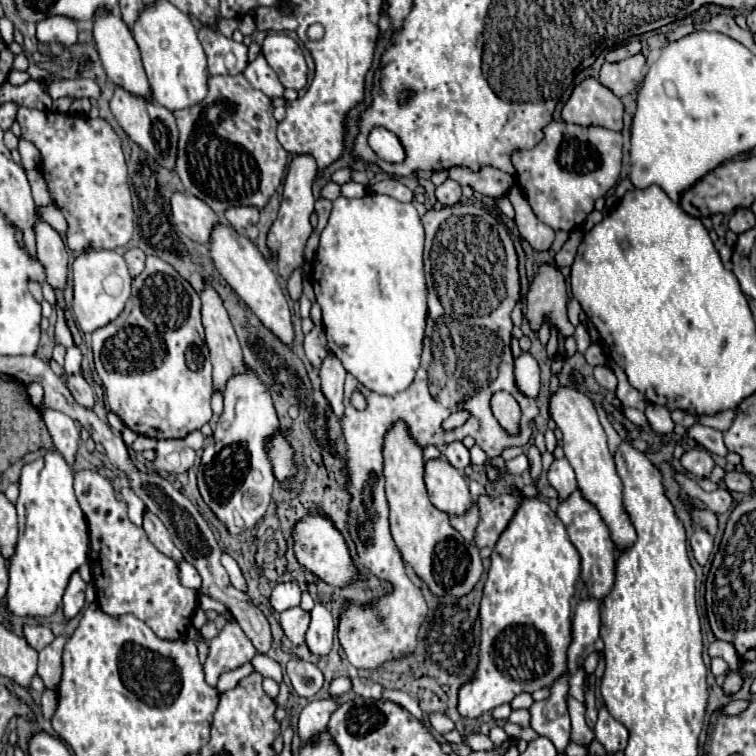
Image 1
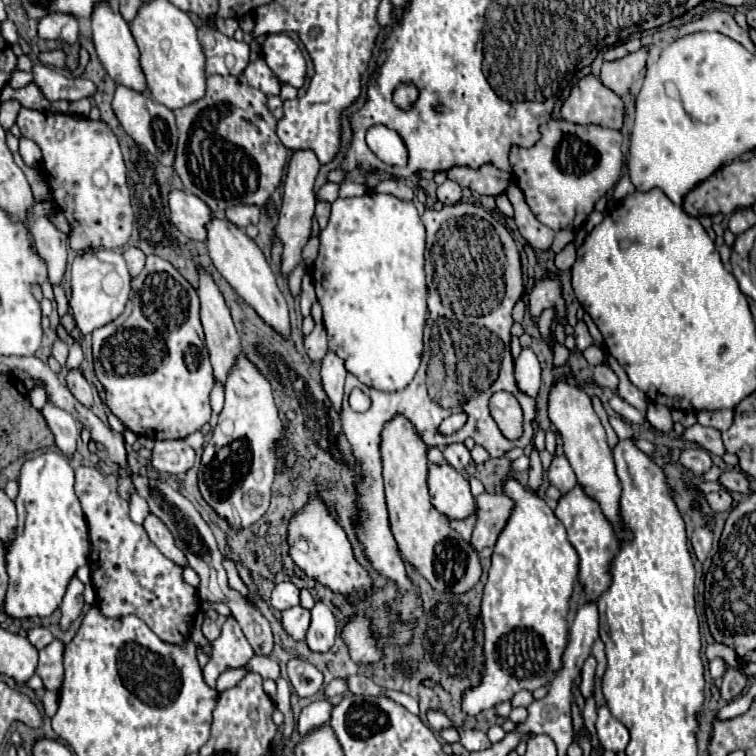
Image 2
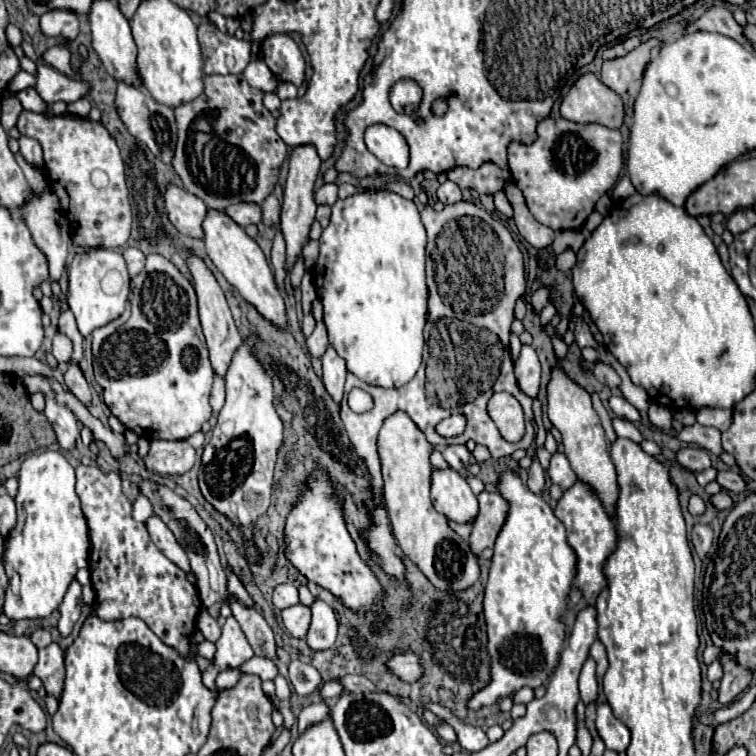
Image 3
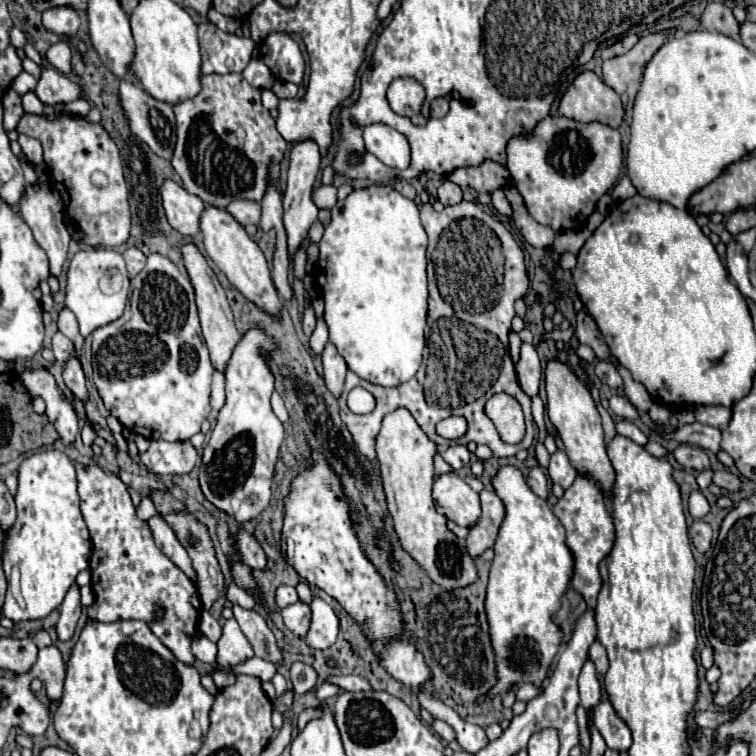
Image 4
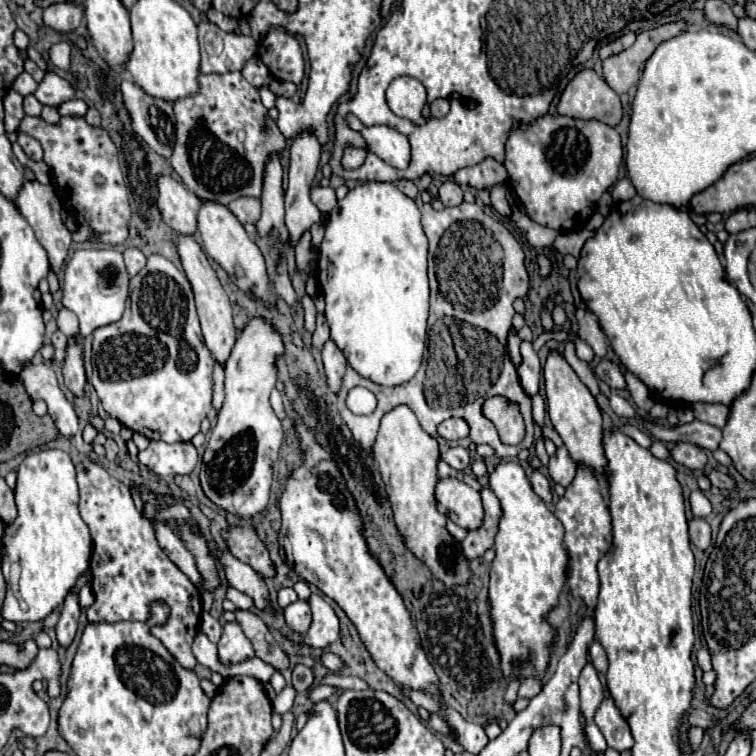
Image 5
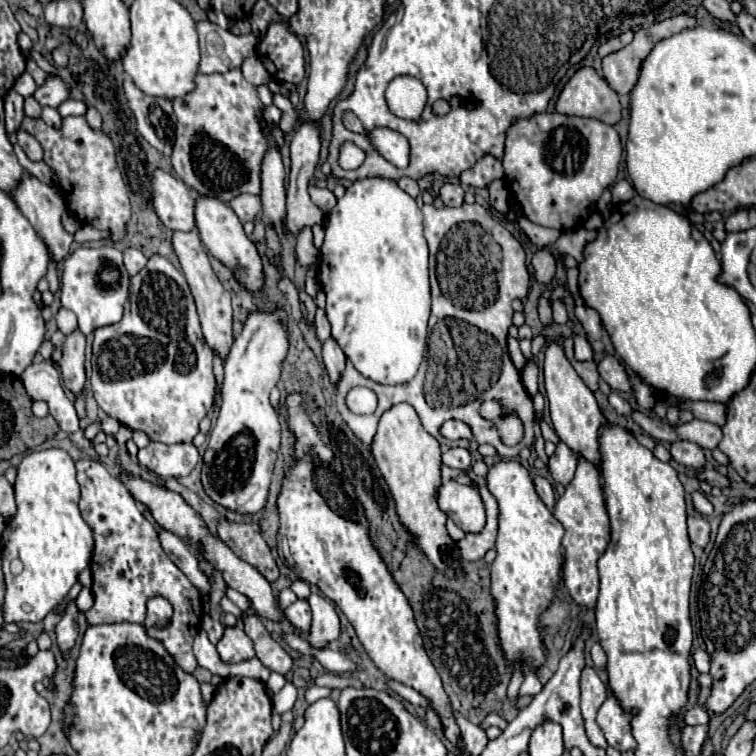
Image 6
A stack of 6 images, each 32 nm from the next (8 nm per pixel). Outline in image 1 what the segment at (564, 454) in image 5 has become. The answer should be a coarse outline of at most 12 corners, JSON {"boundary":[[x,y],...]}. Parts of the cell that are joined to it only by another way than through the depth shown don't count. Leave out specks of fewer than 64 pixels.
{"boundary":[[566,458],[552,462],[548,482],[560,500],[576,490],[576,476]]}

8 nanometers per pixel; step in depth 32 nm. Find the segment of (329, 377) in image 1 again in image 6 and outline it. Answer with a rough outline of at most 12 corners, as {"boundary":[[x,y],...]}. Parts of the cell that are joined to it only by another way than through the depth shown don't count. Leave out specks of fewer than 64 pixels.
{"boundary":[[328,338],[322,358],[334,384],[346,364],[344,350]]}

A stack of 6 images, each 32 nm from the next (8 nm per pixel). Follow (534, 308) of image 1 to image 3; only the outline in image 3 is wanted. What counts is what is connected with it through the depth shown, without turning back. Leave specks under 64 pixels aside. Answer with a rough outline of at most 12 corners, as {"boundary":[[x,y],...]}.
{"boundary":[[550,288],[536,290],[532,306],[542,310],[550,302]]}

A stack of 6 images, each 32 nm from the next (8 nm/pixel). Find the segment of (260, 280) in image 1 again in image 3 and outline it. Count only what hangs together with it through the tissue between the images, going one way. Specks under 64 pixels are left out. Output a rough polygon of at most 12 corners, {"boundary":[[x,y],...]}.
{"boundary":[[226,212],[202,222],[206,252],[264,318],[286,326],[260,246]]}

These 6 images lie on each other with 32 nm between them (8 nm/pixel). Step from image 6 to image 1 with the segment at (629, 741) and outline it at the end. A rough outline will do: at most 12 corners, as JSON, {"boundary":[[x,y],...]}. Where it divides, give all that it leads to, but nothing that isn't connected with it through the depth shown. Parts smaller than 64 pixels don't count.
{"boundary":[[606,706],[598,710],[596,740],[608,752],[628,744],[628,730]]}

